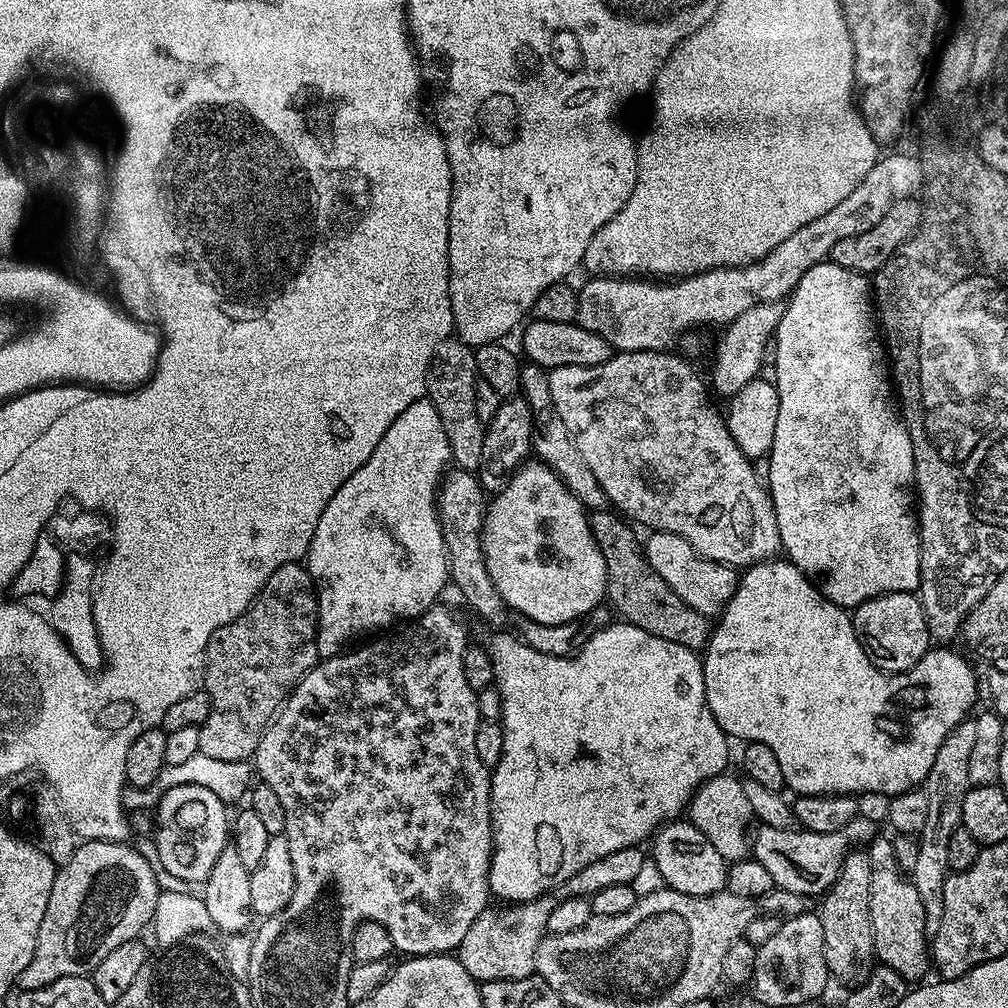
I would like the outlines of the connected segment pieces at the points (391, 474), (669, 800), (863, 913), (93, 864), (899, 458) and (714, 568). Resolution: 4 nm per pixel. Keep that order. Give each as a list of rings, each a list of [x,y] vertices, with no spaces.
[[[419,400],[394,418],[394,426],[390,426],[390,430],[382,434],[382,442],[374,446],[374,454],[370,454],[370,458],[338,486],[338,494],[326,502],[306,557],[307,570],[316,586],[316,645],[321,657],[338,656],[353,642],[379,633],[376,632],[379,628],[388,628],[395,620],[415,621],[439,601],[436,599],[450,577],[440,515],[436,513],[436,493],[451,459],[450,442],[438,410],[431,400]]]
[[[627,622],[609,623],[593,631],[575,656],[547,656],[530,650],[515,635],[507,636],[504,630],[496,630],[486,641],[492,659],[494,686],[502,698],[500,729],[502,730],[502,758],[491,769],[492,778],[492,865],[488,871],[488,891],[497,901],[512,904],[526,903],[551,893],[578,874],[589,864],[598,862],[614,851],[643,845],[661,826],[675,821],[685,811],[696,789],[710,778],[721,775],[728,764],[729,737],[714,718],[706,698],[704,665],[693,649],[678,646],[678,642],[666,642],[646,630]]]
[[[856,850],[845,860],[838,878],[829,886],[827,892],[823,893],[820,904],[820,916],[818,923],[822,926],[822,942],[826,954],[826,966],[829,977],[840,984],[855,986],[866,982],[866,978],[874,967],[874,938],[870,926],[870,858],[867,851]]]
[[[85,840],[77,843],[74,854],[70,858],[70,862],[59,865],[56,877],[54,878],[54,886],[50,890],[50,902],[46,902],[46,914],[42,914],[42,926],[38,926],[38,942],[34,946],[34,958],[30,962],[30,966],[26,966],[26,970],[22,970],[18,984],[23,991],[33,992],[42,986],[50,986],[50,982],[58,982],[58,978],[66,978],[67,976],[88,976],[98,966],[98,962],[102,962],[102,958],[106,958],[106,954],[110,954],[110,950],[122,946],[122,942],[130,942],[137,939],[141,935],[140,931],[147,929],[152,922],[152,915],[158,906],[158,898],[162,891],[162,885],[156,881],[157,869],[154,867],[153,861],[143,856],[136,848],[131,848],[131,843],[121,842],[118,840]]]
[[[831,262],[815,264],[810,270],[806,270],[806,274],[802,274],[798,286],[787,301],[782,322],[774,333],[774,356],[775,352],[778,422],[773,446],[767,454],[770,472],[766,487],[771,495],[778,522],[783,555],[797,564],[805,576],[815,581],[829,600],[833,600],[845,610],[855,610],[862,602],[873,600],[874,597],[887,592],[916,592],[920,586],[920,526],[918,512],[914,507],[914,446],[910,442],[908,428],[894,399],[894,384],[890,379],[890,364],[886,359],[885,345],[878,339],[878,328],[874,323],[874,304],[870,299],[869,277]]]
[[[653,531],[649,536],[652,537],[648,541],[643,541],[642,551],[654,574],[658,574],[658,578],[662,578],[662,582],[666,582],[666,586],[670,586],[670,590],[674,590],[674,594],[698,614],[709,618],[719,617],[736,593],[737,569],[731,564],[719,564],[699,556],[694,546],[690,546],[690,542],[678,534]]]

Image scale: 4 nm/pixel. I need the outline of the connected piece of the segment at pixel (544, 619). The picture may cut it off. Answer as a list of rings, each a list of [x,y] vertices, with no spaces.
[[[538,458],[529,459],[521,464],[508,477],[504,487],[487,501],[484,509],[484,525],[480,531],[484,561],[486,562],[486,570],[490,574],[490,582],[494,582],[495,588],[498,589],[498,594],[502,594],[502,598],[509,609],[539,624],[561,624],[571,620],[583,621],[594,609],[601,607],[608,590],[606,558],[602,558],[602,550],[598,550],[598,542],[594,542],[594,534],[590,530],[588,517],[589,513],[586,511],[584,503],[573,494],[570,488],[566,487],[557,472],[550,470],[550,466],[546,466]]]

